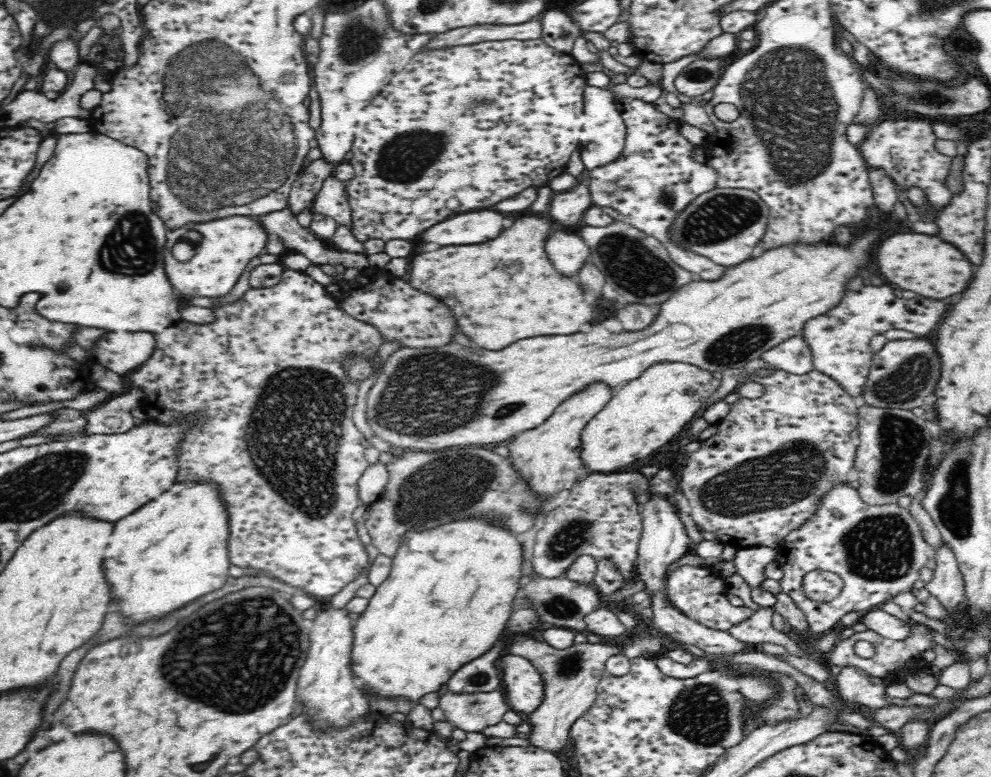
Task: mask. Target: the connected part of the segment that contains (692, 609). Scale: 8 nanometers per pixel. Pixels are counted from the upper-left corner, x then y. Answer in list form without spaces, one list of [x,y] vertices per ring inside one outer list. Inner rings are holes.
[[[682,565],[675,568],[667,576],[666,591],[669,600],[678,607],[678,610],[716,630],[727,631],[754,614],[752,608],[746,605],[734,607],[728,602],[725,578],[722,578],[713,566]]]

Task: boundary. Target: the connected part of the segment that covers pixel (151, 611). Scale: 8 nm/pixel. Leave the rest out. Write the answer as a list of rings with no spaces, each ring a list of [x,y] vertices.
[[[210,479],[176,481],[168,492],[158,496],[158,500],[150,500],[150,504],[144,504],[138,508],[138,512],[118,520],[114,534],[116,544],[110,546],[112,558],[108,558],[104,566],[114,594],[118,594],[118,598],[124,602],[120,610],[136,622],[160,618],[182,608],[188,604],[188,600],[218,590],[225,583],[231,565],[228,550],[229,520],[230,511],[226,499],[222,497],[220,483]]]

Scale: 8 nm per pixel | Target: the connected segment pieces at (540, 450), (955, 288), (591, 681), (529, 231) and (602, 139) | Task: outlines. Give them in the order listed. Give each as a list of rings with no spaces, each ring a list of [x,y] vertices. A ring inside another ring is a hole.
[[[590,382],[588,388],[582,388],[574,396],[563,400],[544,424],[521,432],[508,442],[511,451],[508,458],[526,477],[526,482],[530,483],[534,491],[551,498],[564,488],[572,488],[578,480],[592,473],[583,463],[581,434],[589,420],[610,402],[613,392],[614,389],[606,382]]]
[[[898,234],[890,236],[882,242],[878,250],[878,262],[884,276],[888,276],[890,282],[900,286],[902,290],[912,290],[920,296],[942,300],[950,294],[964,292],[964,288],[974,278],[974,264],[966,260],[966,254],[954,244],[940,240],[938,236],[928,234]]]
[[[523,634],[512,640],[512,644],[508,646],[507,654],[526,657],[526,659],[530,660],[530,662],[538,668],[538,671],[542,673],[542,679],[544,679],[544,683],[546,683],[546,690],[544,690],[546,698],[542,700],[542,704],[538,710],[534,710],[534,712],[528,715],[529,724],[531,724],[533,728],[528,739],[533,742],[534,746],[556,753],[556,751],[563,748],[566,744],[566,740],[570,737],[569,730],[572,723],[577,718],[584,715],[586,710],[594,704],[598,694],[598,684],[600,684],[600,680],[602,680],[604,674],[606,674],[606,660],[608,660],[610,656],[624,654],[624,647],[591,641],[589,643],[582,643],[579,645],[572,645],[565,649],[559,649],[550,646],[537,635]]]
[[[532,213],[520,216],[508,228],[504,228],[500,236],[496,236],[494,240],[419,253],[412,260],[408,280],[412,286],[438,299],[442,298],[442,303],[450,305],[450,311],[454,310],[452,313],[458,318],[462,333],[468,334],[478,346],[488,350],[502,350],[530,336],[578,332],[582,324],[594,318],[596,304],[588,302],[584,288],[572,276],[562,276],[546,254],[546,240],[554,236],[554,232],[563,230],[562,228],[549,215]]]
[[[585,84],[583,90],[583,139],[579,155],[588,170],[613,163],[622,154],[625,145],[625,123],[615,105],[613,94],[605,87]]]

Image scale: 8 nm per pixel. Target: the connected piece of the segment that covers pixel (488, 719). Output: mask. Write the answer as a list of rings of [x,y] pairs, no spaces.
[[[502,689],[493,691],[447,691],[439,698],[445,718],[465,732],[481,732],[503,721],[510,706]]]

